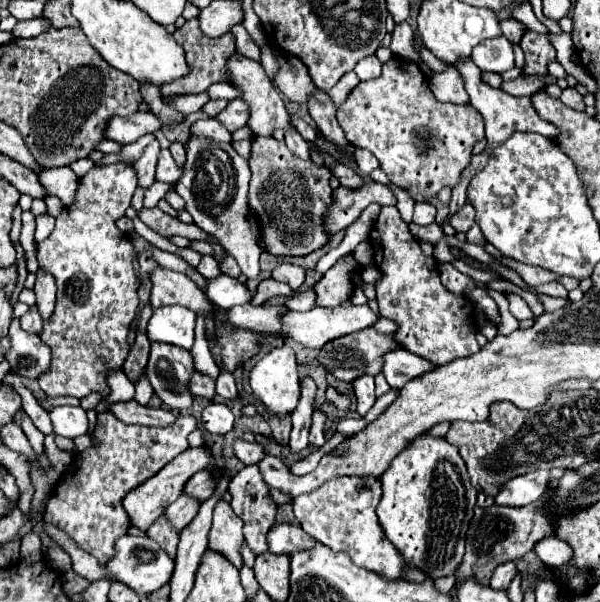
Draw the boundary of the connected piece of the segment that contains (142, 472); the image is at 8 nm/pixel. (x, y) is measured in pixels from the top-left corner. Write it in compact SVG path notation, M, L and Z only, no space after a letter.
M107 411L99 413L95 425L97 445L77 453L73 463L67 467L63 479L59 481L59 491L55 489L55 495L51 495L47 503L45 521L55 523L71 535L81 549L95 555L101 563L107 563L115 555L115 541L121 535L127 535L131 527L131 521L121 505L123 497L153 477L175 455L189 449L187 435L195 427L197 421L191 415L179 415L175 423L159 429L125 425Z

